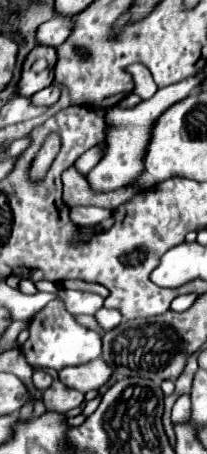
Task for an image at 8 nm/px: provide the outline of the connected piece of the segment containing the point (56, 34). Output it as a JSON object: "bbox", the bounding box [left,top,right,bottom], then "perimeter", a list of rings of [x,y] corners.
{"bbox":[38,16,74,46],"perimeter":[[[56,16],[38,28],[38,44],[60,46],[74,30],[74,18],[70,16]]]}

